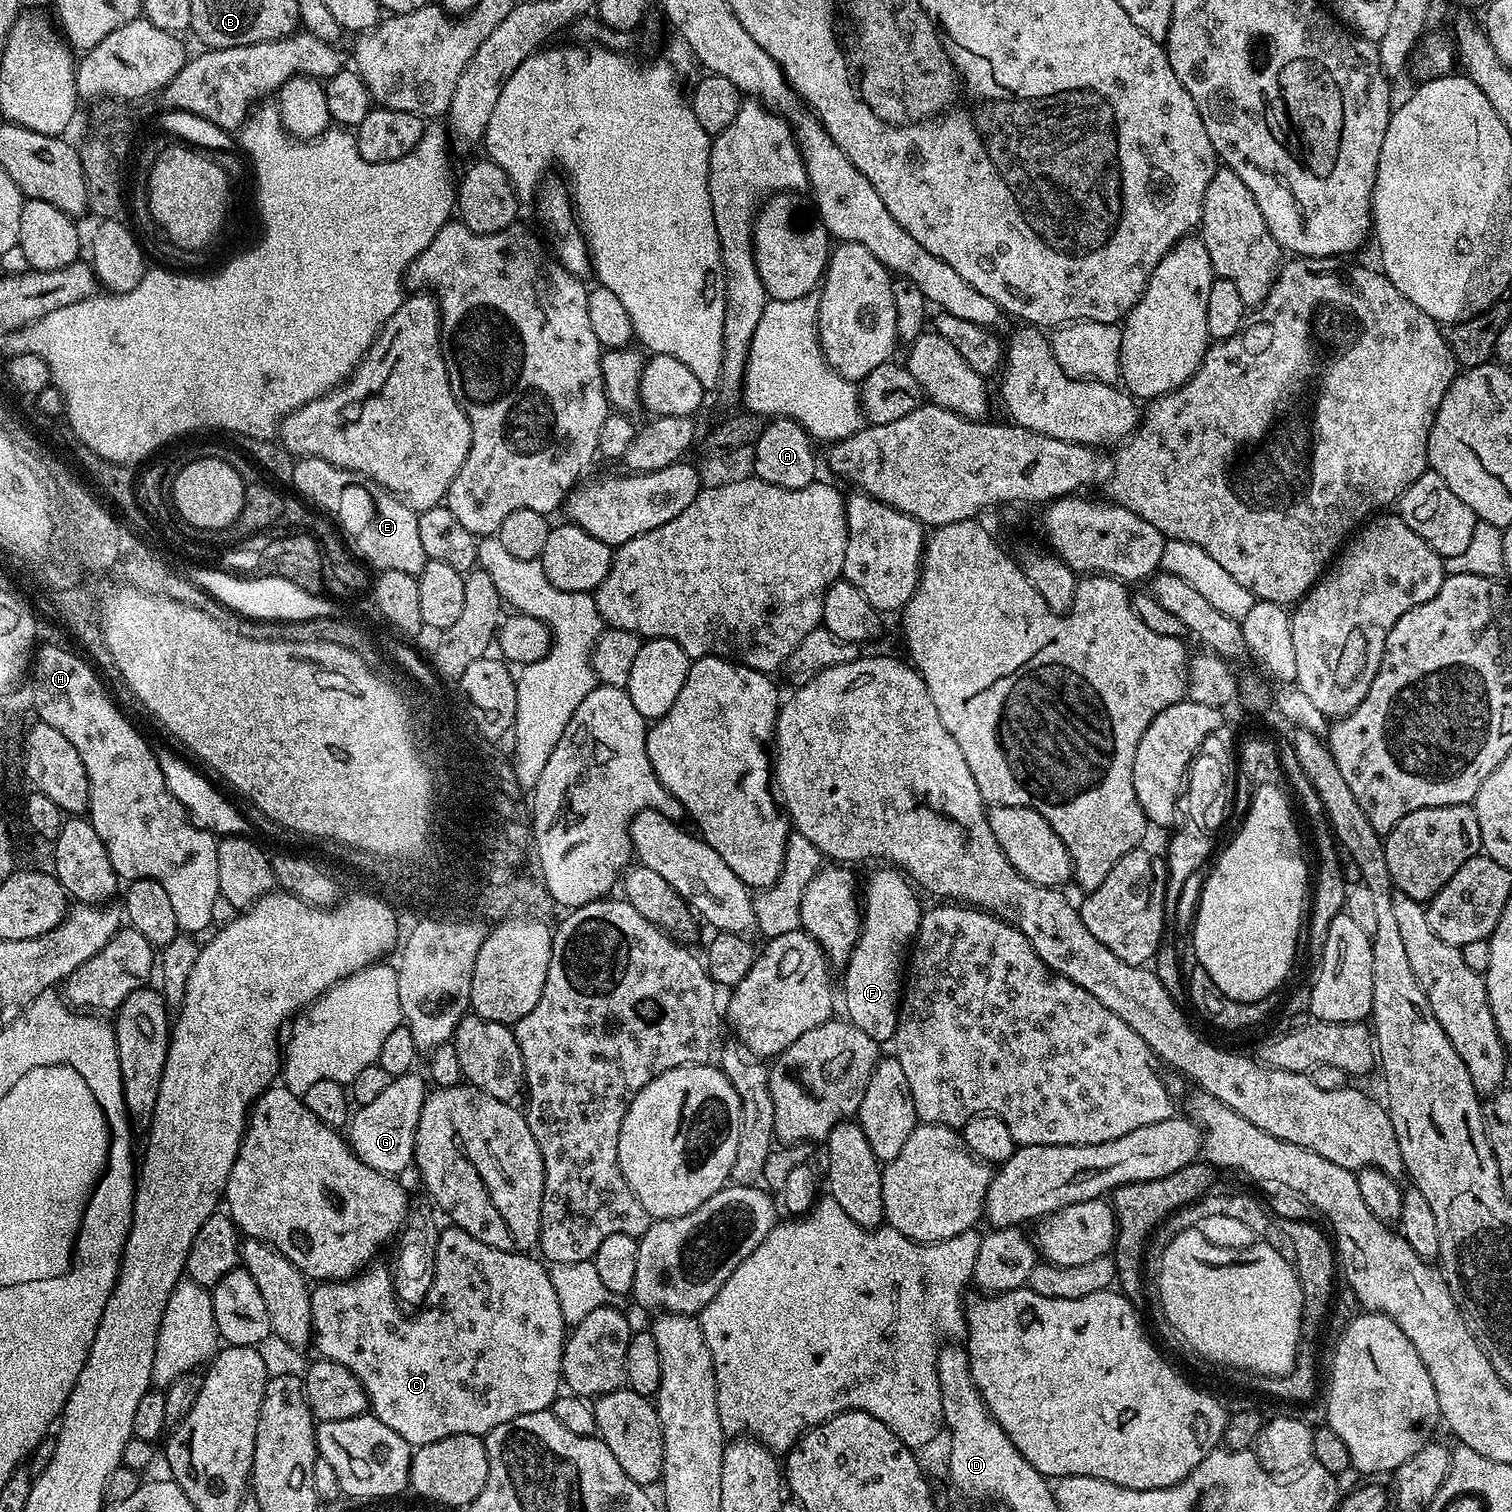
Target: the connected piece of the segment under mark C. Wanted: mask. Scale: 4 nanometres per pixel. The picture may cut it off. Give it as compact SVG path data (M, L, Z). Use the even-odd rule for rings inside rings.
M448 1226L445 1232L443 1229L437 1235L434 1282L422 1301L422 1307L419 1309L421 1312L413 1320L407 1320L400 1313L401 1305L397 1301L396 1293L392 1290L389 1269L385 1265L383 1268L380 1262L373 1263L347 1280L317 1283L311 1289L312 1301L310 1302L314 1345L316 1344L317 1350L320 1351L317 1353L323 1359L338 1362L346 1366L346 1370L354 1373L360 1379L360 1385L368 1393L371 1415L379 1418L386 1426L390 1426L394 1434L398 1434L407 1444L413 1446L438 1442L442 1438L450 1438L458 1434L470 1434L483 1438L490 1430L494 1430L494 1426L502 1426L502 1422L510 1422L522 1414L534 1414L551 1409L562 1388L560 1359L564 1353L566 1325L562 1318L562 1310L558 1306L558 1294L554 1294L554 1286L548 1277L547 1267L535 1255L533 1256L519 1252L503 1252L494 1246L486 1246L478 1242L478 1238L466 1234L466 1230Z

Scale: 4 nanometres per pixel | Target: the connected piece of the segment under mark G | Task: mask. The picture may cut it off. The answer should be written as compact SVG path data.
M413 1070L401 1076L393 1076L390 1086L386 1086L386 1090L382 1090L374 1102L355 1109L346 1139L352 1145L356 1157L366 1162L366 1166L385 1174L400 1174L396 1172L406 1171L413 1163L412 1146L426 1095L424 1080L418 1073Z

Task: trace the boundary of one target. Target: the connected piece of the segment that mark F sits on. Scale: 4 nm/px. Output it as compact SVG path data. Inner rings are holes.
M888 866L881 868L884 869L874 873L864 888L864 912L862 911L860 938L856 941L856 948L852 951L852 957L848 960L844 970L846 971L844 974L844 1008L848 1011L846 1013L847 1019L855 1028L870 1034L870 1038L874 1038L877 1042L891 1041L895 1037L902 999L902 964L900 968L900 959L903 956L905 959L906 949L919 933L922 919L922 907L920 908L920 900L916 897L915 892L917 889L899 871Z

